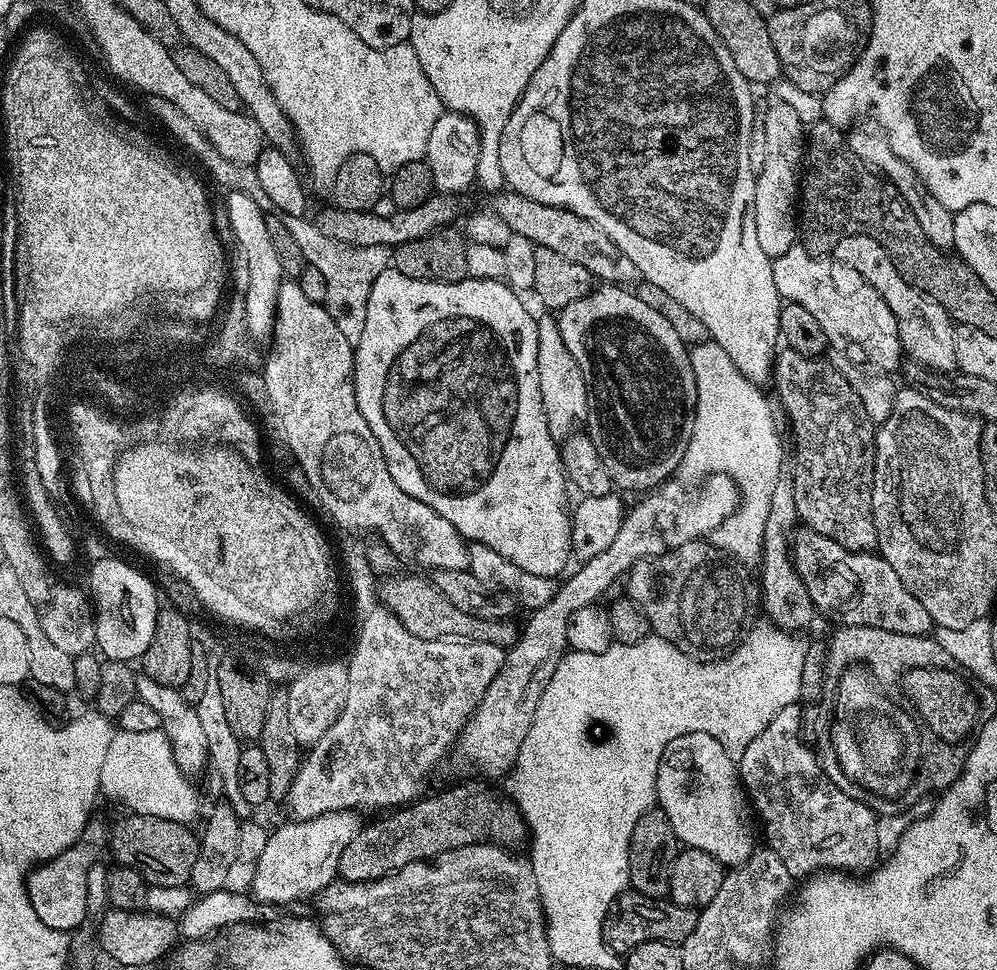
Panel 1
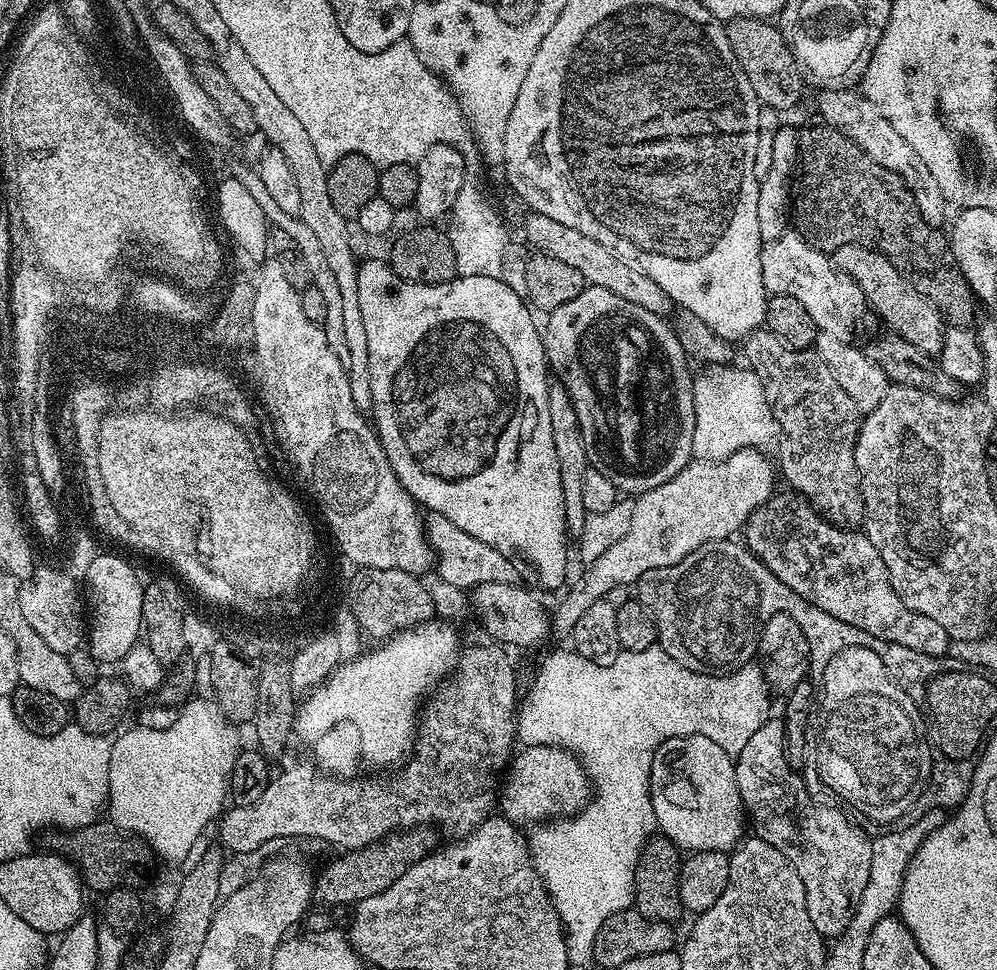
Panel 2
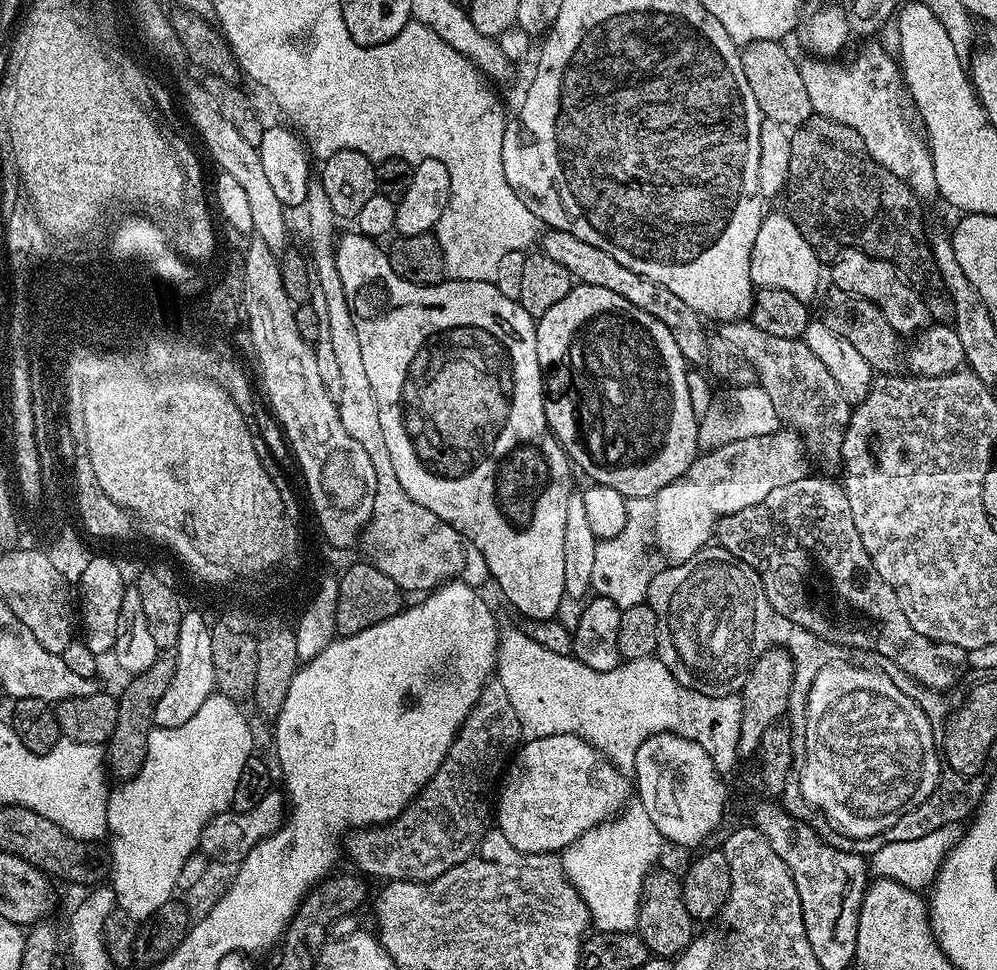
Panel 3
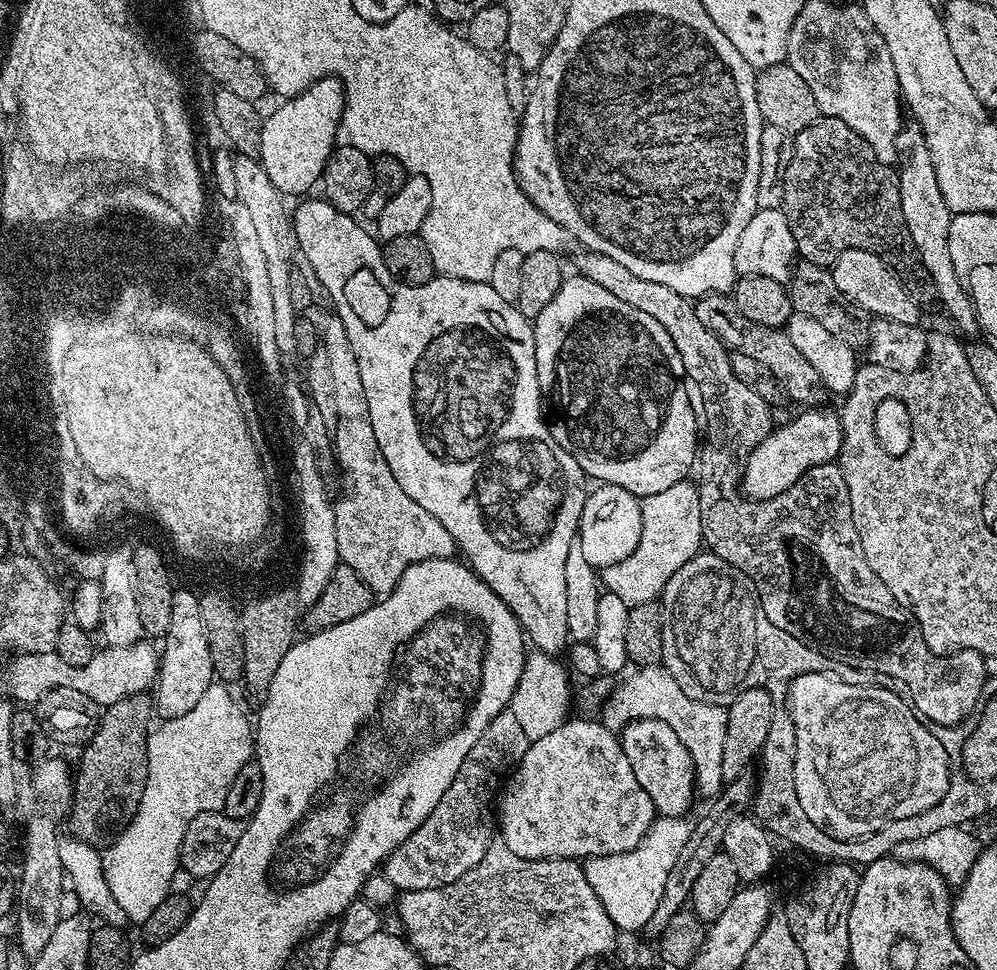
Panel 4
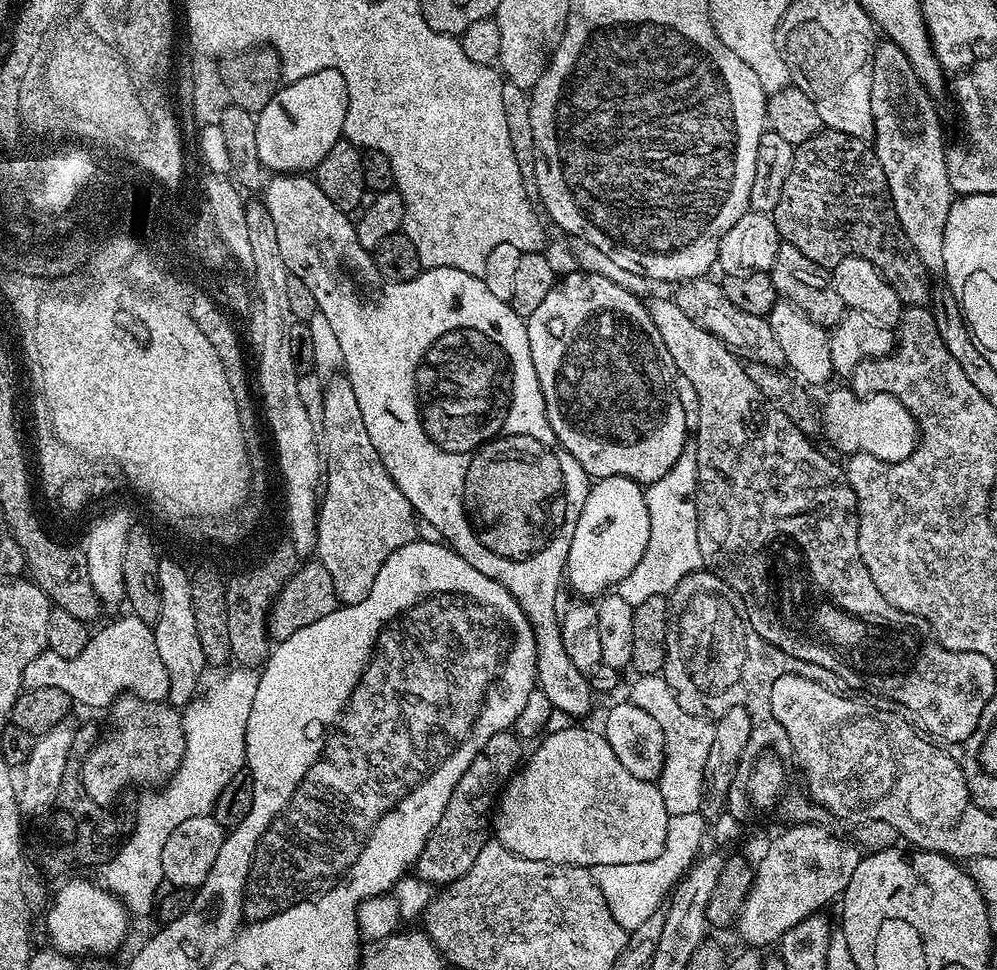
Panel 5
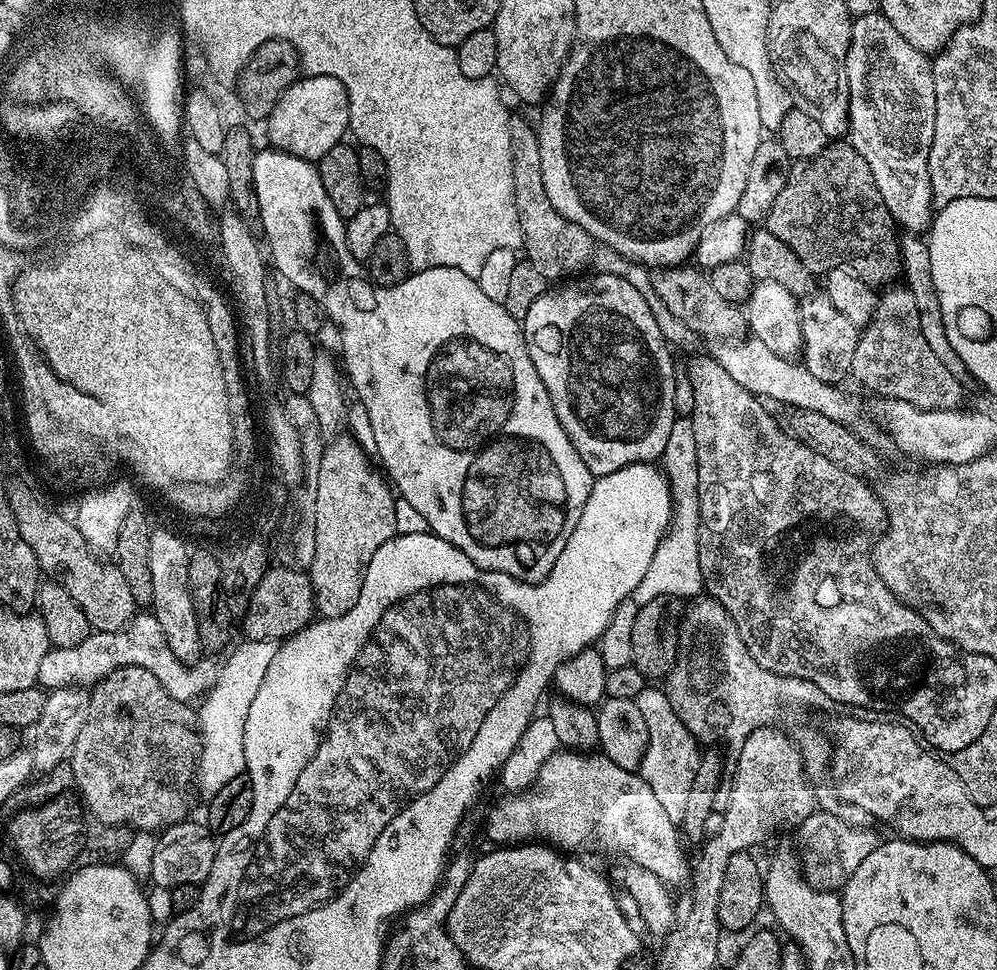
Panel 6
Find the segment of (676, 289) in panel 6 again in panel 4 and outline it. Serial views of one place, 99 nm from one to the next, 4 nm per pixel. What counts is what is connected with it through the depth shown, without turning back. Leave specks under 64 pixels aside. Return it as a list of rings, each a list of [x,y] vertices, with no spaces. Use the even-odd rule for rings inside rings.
[[[724,294],[699,297],[695,305],[702,326],[711,330],[729,349],[748,354],[768,366],[780,384],[783,395],[789,396],[794,403],[800,404],[796,406],[816,406],[819,405],[816,403],[826,396],[826,389],[818,378],[814,366],[810,366],[810,362],[806,362],[806,358],[795,348],[794,342],[790,342],[784,328],[758,326],[758,322],[750,322],[750,318],[742,318],[742,314],[738,314],[731,298]]]

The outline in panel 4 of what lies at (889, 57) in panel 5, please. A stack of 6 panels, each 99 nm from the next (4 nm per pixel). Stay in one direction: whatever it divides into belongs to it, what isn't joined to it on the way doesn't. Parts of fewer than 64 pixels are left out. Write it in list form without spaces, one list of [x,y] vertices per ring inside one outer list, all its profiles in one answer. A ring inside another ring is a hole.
[[[901,127],[898,145],[902,153],[902,163],[898,168],[902,218],[906,218],[906,230],[910,230],[910,238],[914,238],[914,246],[918,250],[922,266],[926,266],[930,278],[934,278],[934,290],[939,307],[942,306],[948,311],[949,318],[956,323],[957,333],[965,337],[977,335],[980,332],[980,323],[976,317],[976,307],[972,304],[972,297],[969,296],[967,288],[958,278],[958,270],[954,270],[954,261],[950,258],[950,222],[954,214],[946,206],[942,190],[938,190],[938,174],[934,174],[930,150],[926,146],[924,135],[919,127],[911,127]]]

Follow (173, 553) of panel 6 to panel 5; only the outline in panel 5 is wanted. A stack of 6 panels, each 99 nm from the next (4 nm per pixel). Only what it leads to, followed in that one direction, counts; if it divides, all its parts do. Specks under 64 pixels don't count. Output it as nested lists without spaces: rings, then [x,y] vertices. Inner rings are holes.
[[[171,558],[161,559],[156,577],[162,610],[158,614],[152,633],[158,646],[158,658],[162,658],[162,666],[166,666],[168,675],[167,703],[184,706],[197,695],[201,687],[200,678],[205,675],[202,642],[198,638],[198,625],[194,622],[194,598],[190,598],[192,582],[186,568],[177,559]]]

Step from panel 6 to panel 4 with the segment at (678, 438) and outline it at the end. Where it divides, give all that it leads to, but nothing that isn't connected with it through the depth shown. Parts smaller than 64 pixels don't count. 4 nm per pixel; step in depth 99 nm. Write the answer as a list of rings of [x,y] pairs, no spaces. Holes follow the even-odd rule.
[[[691,479],[674,482],[659,494],[640,500],[642,510],[642,538],[634,546],[634,554],[614,566],[603,569],[602,584],[607,591],[618,594],[629,606],[650,604],[663,592],[666,582],[696,557],[702,548],[702,522],[698,510],[698,490]]]

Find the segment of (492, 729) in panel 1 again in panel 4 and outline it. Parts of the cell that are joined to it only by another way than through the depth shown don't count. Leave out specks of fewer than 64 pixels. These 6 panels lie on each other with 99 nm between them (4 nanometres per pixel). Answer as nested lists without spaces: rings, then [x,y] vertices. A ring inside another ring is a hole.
[[[800,410],[793,420],[784,425],[773,427],[772,432],[748,455],[744,462],[742,491],[749,500],[769,500],[794,486],[806,470],[814,466],[831,464],[839,457],[844,431],[840,417],[835,411]]]

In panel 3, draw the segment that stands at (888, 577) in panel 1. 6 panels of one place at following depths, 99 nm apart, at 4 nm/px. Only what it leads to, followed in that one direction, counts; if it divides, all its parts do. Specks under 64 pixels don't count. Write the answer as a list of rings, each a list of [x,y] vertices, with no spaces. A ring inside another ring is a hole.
[[[805,474],[800,483],[774,490],[761,504],[742,510],[737,516],[720,519],[714,533],[719,547],[730,550],[734,558],[746,562],[758,572],[765,584],[765,598],[770,600],[779,615],[785,615],[798,626],[830,643],[843,641],[846,646],[861,644],[878,650],[897,669],[901,668],[906,675],[913,676],[921,684],[921,689],[955,689],[960,675],[966,672],[965,649],[953,643],[938,643],[918,634],[918,630],[910,626],[910,618],[906,618],[894,590],[887,585],[881,591],[884,601],[860,600],[860,592],[868,588],[868,576],[880,584],[884,581],[882,574],[875,569],[870,554],[866,554],[862,538],[858,538],[858,530],[850,514],[850,498],[846,498],[843,483],[839,479],[827,480],[824,476],[812,475]]]

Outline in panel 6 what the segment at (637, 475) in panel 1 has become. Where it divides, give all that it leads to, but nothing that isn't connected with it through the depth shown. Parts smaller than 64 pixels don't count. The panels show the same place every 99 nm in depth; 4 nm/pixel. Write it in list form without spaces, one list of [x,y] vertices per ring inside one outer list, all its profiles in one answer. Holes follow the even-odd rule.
[[[596,272],[591,275],[561,283],[559,286],[549,287],[548,291],[542,293],[538,298],[538,302],[534,302],[534,306],[530,306],[526,318],[522,321],[522,331],[524,344],[528,347],[530,354],[530,362],[534,362],[534,370],[538,370],[538,378],[542,378],[542,382],[550,394],[554,414],[558,414],[558,422],[562,422],[562,430],[566,430],[574,450],[578,450],[582,462],[586,462],[590,474],[595,478],[614,474],[614,470],[622,470],[631,464],[656,462],[663,457],[666,442],[670,439],[670,428],[674,426],[674,422],[678,418],[675,406],[675,384],[678,368],[677,365],[672,365],[671,351],[673,349],[659,330],[658,323],[654,320],[654,314],[650,314],[650,306],[646,302],[646,298],[642,298],[642,294],[638,294],[638,290],[634,286],[630,286],[630,282],[626,282],[614,274]]]

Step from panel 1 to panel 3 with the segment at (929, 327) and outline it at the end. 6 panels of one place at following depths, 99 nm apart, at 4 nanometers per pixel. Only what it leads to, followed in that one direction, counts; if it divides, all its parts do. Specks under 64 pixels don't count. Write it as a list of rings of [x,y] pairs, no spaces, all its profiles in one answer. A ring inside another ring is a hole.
[[[846,248],[839,254],[841,256],[832,264],[832,288],[874,302],[874,306],[882,310],[882,318],[886,318],[886,322],[890,322],[890,326],[894,326],[894,330],[901,337],[915,337],[933,323],[932,316],[926,310],[926,302],[922,302],[920,295],[890,262],[871,256],[861,248]]]

